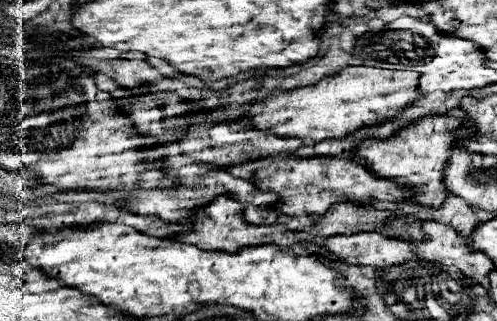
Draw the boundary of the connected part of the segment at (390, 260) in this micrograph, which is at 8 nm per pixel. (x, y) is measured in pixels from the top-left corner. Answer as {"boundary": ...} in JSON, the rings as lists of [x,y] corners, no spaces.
{"boundary":[[[377,233],[335,235],[327,239],[319,239],[319,243],[349,265],[371,265],[383,269],[383,267],[393,267],[417,259],[417,251],[413,243],[385,239],[383,235]]]}

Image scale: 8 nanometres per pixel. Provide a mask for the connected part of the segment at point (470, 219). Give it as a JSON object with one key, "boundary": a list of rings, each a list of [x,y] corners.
{"boundary":[[[449,193],[449,199],[445,199],[443,207],[423,207],[423,205],[411,205],[411,215],[417,215],[421,221],[437,221],[451,225],[459,235],[469,237],[473,229],[481,223],[473,209],[457,195]]]}

